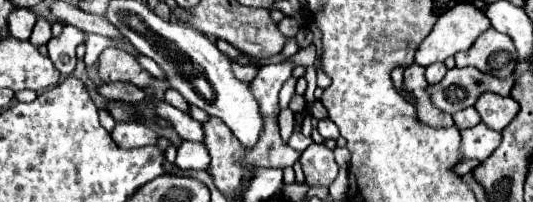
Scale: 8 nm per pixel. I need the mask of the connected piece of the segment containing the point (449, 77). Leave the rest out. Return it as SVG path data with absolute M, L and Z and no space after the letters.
M454 67L446 73L440 83L432 83L426 87L426 93L434 107L444 113L458 113L476 103L478 95L490 91L498 95L510 95L514 87L514 77L496 79L492 75L480 73L474 67Z

